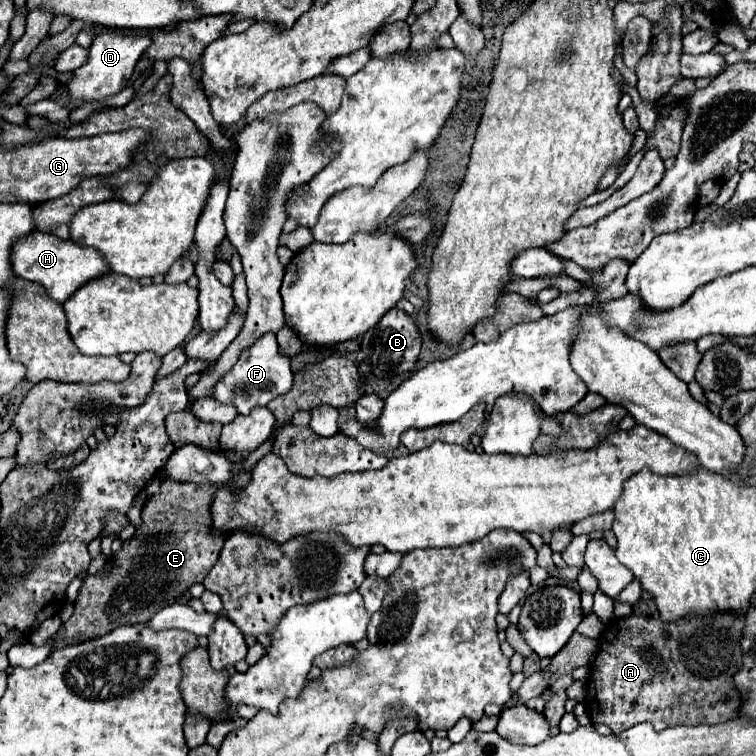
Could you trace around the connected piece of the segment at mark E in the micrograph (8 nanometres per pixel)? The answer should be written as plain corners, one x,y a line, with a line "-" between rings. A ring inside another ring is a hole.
164,480
160,494
150,496
142,508
142,524
136,528
136,534
122,542
122,550
114,554
104,570
98,574
96,580
92,576
84,578
78,596
74,600
74,614
70,620
62,624
56,638
60,642
70,644
68,638
96,638
104,636
116,626
122,624
144,624
148,618
152,618
162,608
176,604
184,592
196,582
202,582
204,576
210,572
210,568
216,564
220,550
226,542
228,534
214,534
212,532
212,498
216,494
220,484
192,484
192,482
178,482
178,480

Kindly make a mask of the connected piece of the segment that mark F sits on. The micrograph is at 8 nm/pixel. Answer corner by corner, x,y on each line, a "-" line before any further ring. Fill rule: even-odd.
270,332
270,334
264,334
262,338
258,338
246,350
242,350
242,354
240,354
238,362
232,366
232,370
224,378
220,378
220,382
216,384
212,398
216,398
218,402
236,406
238,414
250,414
252,408
266,406
276,396
288,392
292,388
292,378
294,378
294,374
290,370
290,358
280,352
280,348
276,344
276,336

